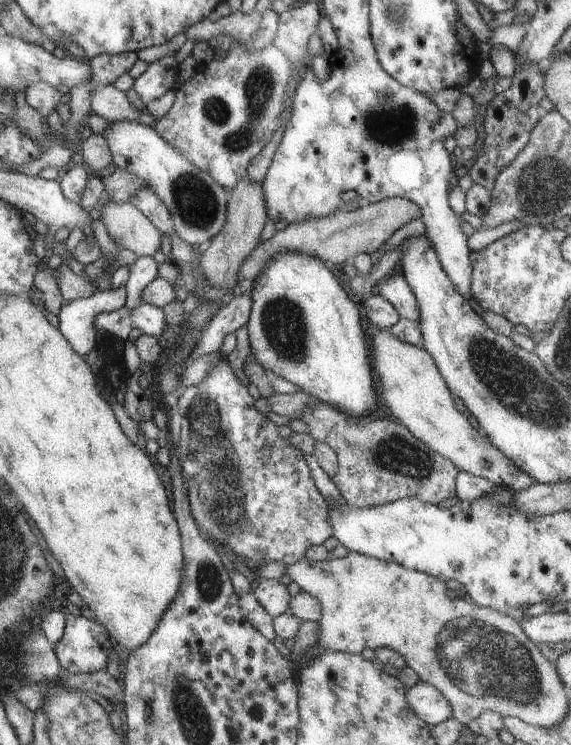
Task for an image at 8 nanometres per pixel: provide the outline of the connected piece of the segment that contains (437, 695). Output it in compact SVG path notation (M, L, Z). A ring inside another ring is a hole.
M422 680L407 690L407 701L413 711L432 727L452 717L453 710L447 698L435 686Z

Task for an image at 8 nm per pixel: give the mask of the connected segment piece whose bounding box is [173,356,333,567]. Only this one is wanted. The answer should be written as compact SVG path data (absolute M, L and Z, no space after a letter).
M228 356L219 360L219 363L210 371L210 374L207 374L207 377L198 385L186 387L184 394L173 403L174 409L182 416L181 437L176 447L181 462L181 473L185 480L194 520L203 537L224 545L229 550L230 555L236 556L253 567L257 567L270 561L278 561L283 566L291 565L304 557L310 547L322 545L333 535L333 528L329 521L330 504L315 485L309 464L305 459L306 454L280 435L278 427L257 409L254 399L248 393L248 386L243 386L240 380L234 376Z

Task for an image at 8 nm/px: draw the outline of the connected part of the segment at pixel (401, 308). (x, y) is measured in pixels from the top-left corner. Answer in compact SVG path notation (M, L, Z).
M394 272L391 276L376 283L374 287L377 294L382 295L394 305L400 318L404 317L419 324L418 303L404 275Z

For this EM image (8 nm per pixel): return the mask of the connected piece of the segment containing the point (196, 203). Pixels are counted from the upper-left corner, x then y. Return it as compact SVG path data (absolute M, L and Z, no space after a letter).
M114 121L102 135L112 153L112 167L143 178L162 199L171 214L175 233L188 244L206 245L224 226L230 194L209 172L194 166L151 126L138 121Z

